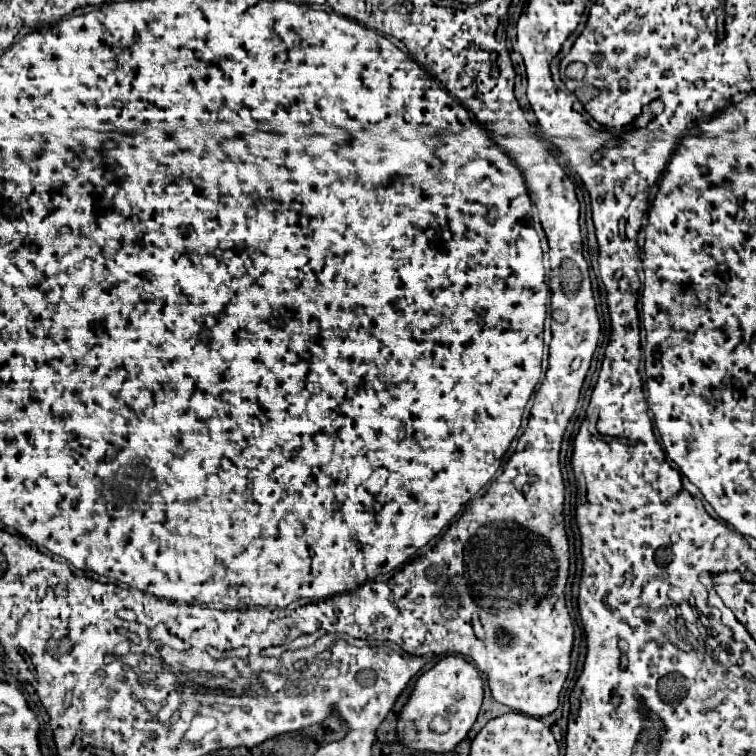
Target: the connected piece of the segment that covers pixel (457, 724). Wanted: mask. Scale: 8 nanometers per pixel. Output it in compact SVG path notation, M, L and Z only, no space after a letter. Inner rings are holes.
M445 656L431 670L419 676L409 702L405 704L397 734L403 746L421 752L449 752L471 730L483 702L481 672L463 656Z

